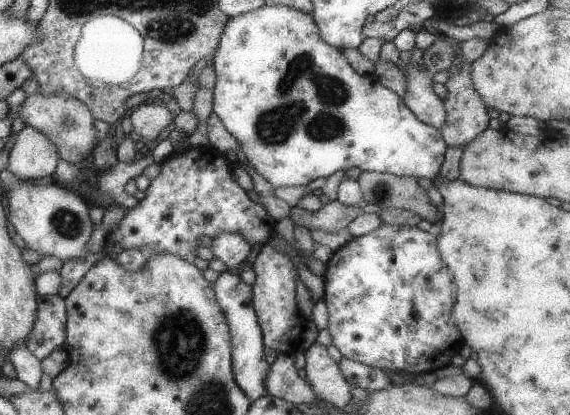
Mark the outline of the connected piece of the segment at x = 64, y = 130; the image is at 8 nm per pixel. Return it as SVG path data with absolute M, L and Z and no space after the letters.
M40 92L27 96L25 103L19 107L17 125L26 124L41 132L56 149L60 159L69 163L86 160L97 147L99 140L94 126L94 117L81 102L75 98L62 95L41 95Z

